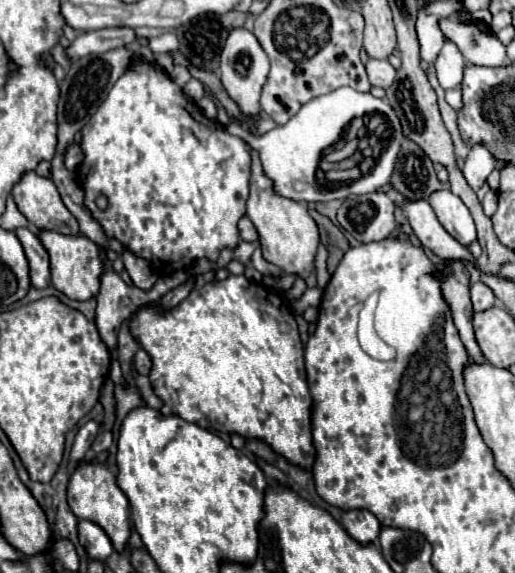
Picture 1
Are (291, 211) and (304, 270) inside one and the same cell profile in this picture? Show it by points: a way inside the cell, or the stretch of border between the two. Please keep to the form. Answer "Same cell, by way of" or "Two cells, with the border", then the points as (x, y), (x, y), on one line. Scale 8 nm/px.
Same cell, by way of (305, 247)

